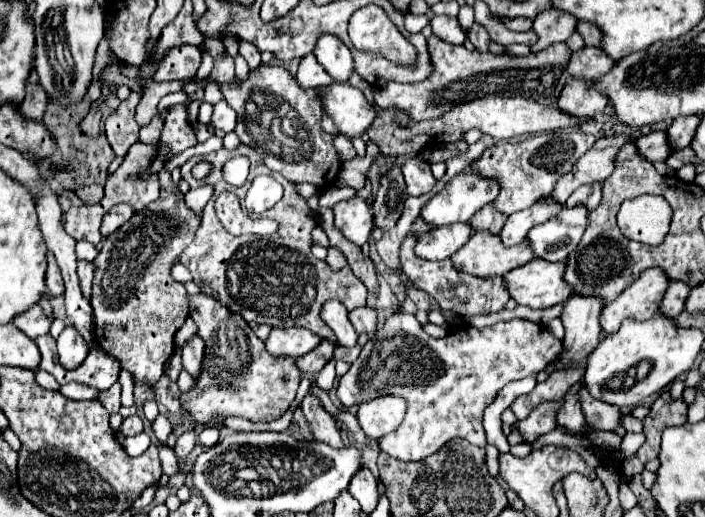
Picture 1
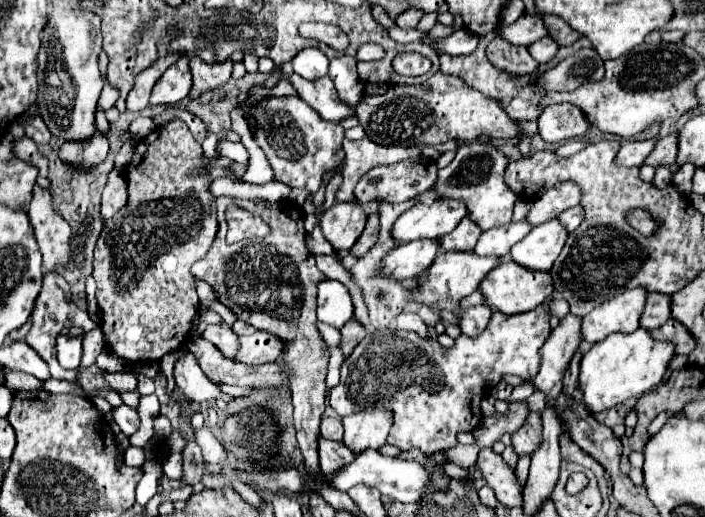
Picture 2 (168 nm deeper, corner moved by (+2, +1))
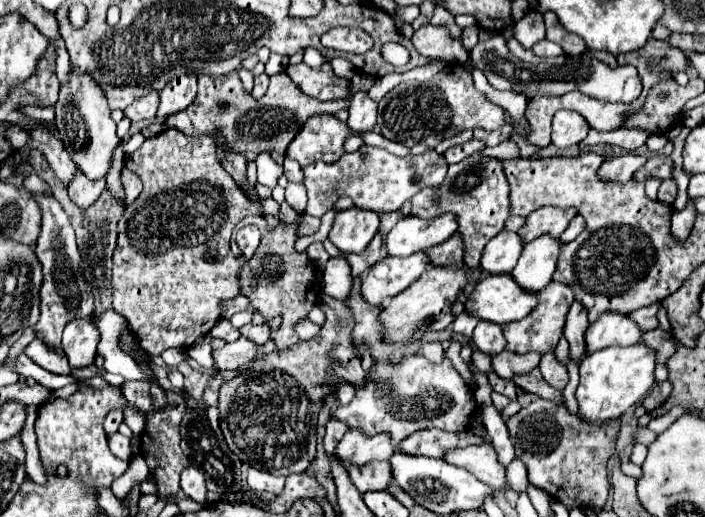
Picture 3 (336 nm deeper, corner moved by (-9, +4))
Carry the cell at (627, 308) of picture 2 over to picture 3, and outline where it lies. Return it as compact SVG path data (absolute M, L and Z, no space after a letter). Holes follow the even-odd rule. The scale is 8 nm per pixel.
M602 313L586 331L588 353L610 345L634 345L642 337L640 327L622 313Z

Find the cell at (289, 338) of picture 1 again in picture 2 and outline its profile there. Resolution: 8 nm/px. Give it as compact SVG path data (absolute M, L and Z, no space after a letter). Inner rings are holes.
M255 332L251 336L239 336L239 352L235 362L241 364L267 364L281 356L281 344L269 336L269 332Z

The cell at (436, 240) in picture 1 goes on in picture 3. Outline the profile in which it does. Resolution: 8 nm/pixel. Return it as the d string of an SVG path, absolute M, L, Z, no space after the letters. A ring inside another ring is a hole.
M412 253L412 257L386 257L374 263L362 277L362 297L368 303L384 303L386 299L404 291L430 265L426 253Z

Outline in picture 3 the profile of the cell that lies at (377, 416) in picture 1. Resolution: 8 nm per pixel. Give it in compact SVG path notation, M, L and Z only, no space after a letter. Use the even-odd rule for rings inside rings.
M350 429L342 441L336 447L338 459L350 459L356 465L364 465L372 459L388 461L388 457L394 453L394 445L388 437L388 433L376 433L376 437L364 437L358 429Z

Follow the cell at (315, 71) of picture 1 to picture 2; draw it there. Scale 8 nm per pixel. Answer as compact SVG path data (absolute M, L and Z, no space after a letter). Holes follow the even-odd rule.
M305 48L293 58L293 70L299 76L305 76L307 80L315 80L321 76L327 76L329 70L329 58L319 48Z

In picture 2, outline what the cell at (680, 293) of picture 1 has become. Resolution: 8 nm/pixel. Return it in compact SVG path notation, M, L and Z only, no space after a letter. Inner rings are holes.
M657 292L647 294L645 310L643 310L641 318L639 318L639 326L651 332L651 330L663 326L669 318L671 318L671 312L669 312L669 296L661 296Z

